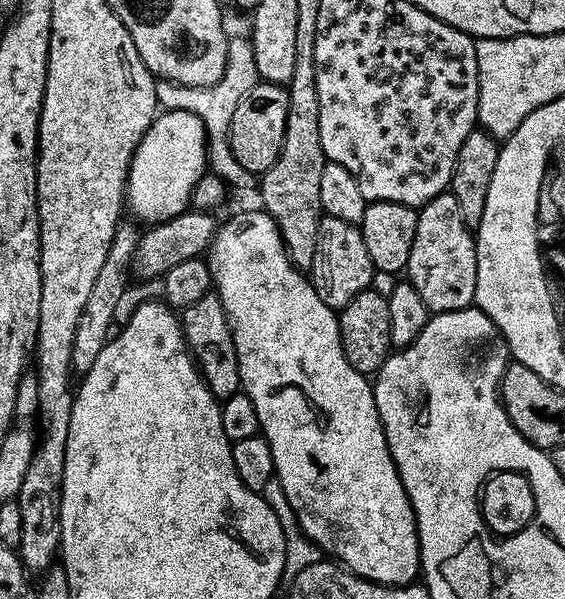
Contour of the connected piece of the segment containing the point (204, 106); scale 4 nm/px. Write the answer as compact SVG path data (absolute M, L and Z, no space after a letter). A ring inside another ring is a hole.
M233 35L228 41L228 57L222 78L205 88L198 86L186 86L175 84L173 80L157 79L156 103L164 110L186 110L194 114L204 123L204 129L208 135L208 164L211 171L217 174L223 181L234 189L252 191L257 187L258 178L253 172L243 168L234 158L228 141L228 127L234 118L234 110L238 110L238 102L260 80L258 66L254 66L254 50L251 39L247 35Z

